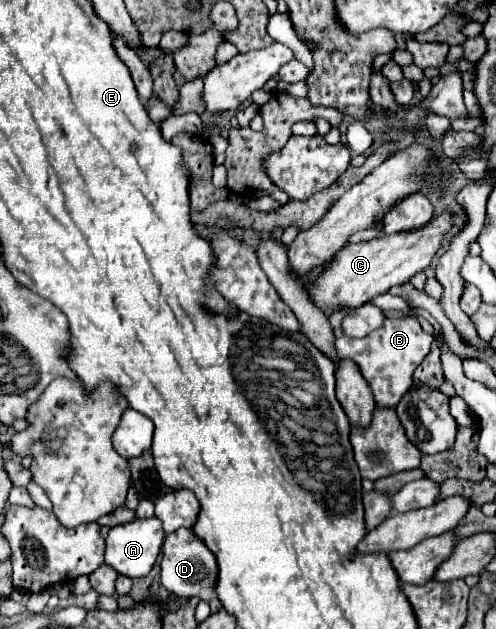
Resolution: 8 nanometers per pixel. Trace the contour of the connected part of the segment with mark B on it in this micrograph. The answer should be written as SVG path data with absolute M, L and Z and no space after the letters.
M405 315L399 319L385 319L383 327L369 333L361 339L351 337L339 337L335 341L335 351L339 357L353 359L367 383L373 389L377 405L395 407L399 399L413 387L413 371L419 367L419 363L425 359L433 345L433 339L429 333L425 333L413 315Z

